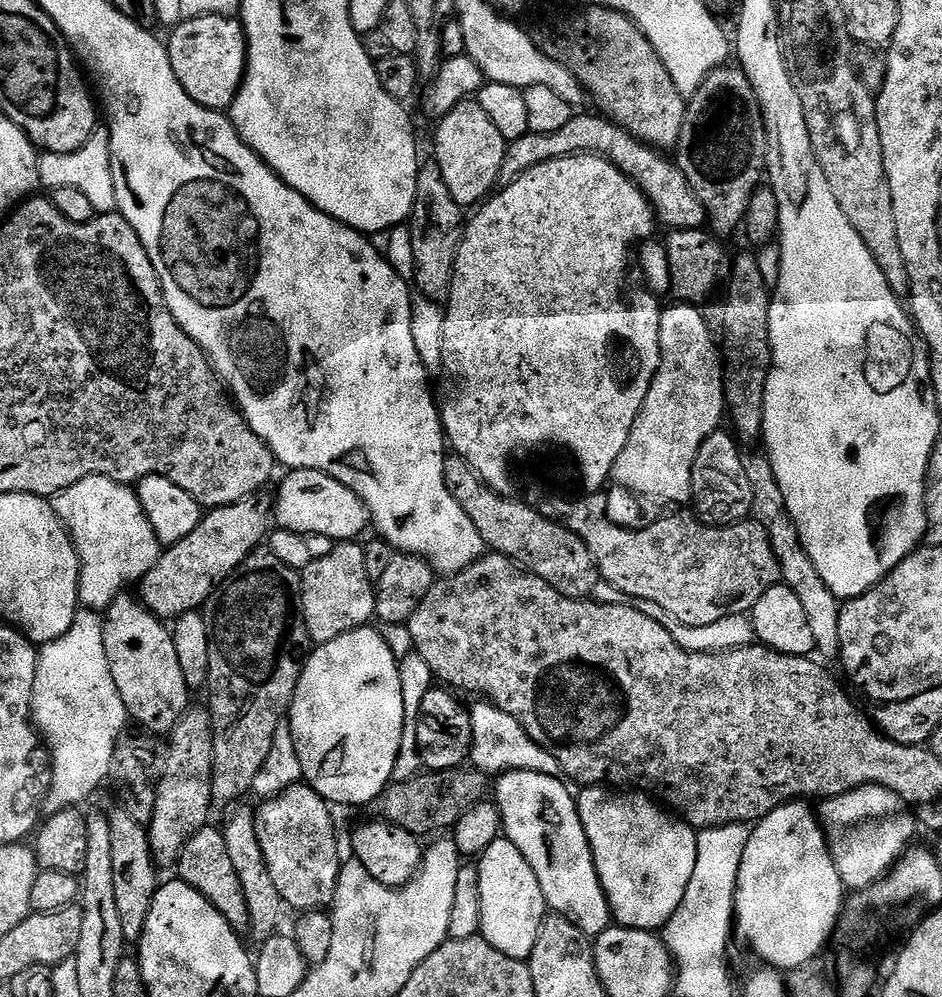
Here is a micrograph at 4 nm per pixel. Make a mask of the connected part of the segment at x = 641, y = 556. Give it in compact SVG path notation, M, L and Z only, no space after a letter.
M599 494L589 503L571 507L566 512L566 523L586 542L601 581L614 586L621 597L636 602L658 602L664 612L674 614L674 618L686 626L710 626L727 616L751 613L758 598L781 583L780 563L770 546L768 531L761 524L741 522L728 524L725 528L713 528L711 524L704 524L695 515L689 514L652 520L637 530L624 529L607 518L606 504L605 497Z

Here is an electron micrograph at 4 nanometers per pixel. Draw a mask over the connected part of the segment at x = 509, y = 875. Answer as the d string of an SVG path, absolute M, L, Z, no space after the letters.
M506 838L490 842L488 849L478 857L478 867L482 890L480 935L494 946L494 950L502 950L502 954L510 954L510 958L527 961L549 911L542 886L538 886L538 874L534 874L534 870L530 870L530 862L522 858L522 850Z

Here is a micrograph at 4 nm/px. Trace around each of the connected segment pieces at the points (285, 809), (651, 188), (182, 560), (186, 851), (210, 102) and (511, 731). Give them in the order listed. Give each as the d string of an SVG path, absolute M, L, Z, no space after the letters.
M301 782L282 790L282 794L267 797L261 804L264 805L255 809L258 842L262 846L262 858L266 858L266 867L270 869L270 878L274 878L274 886L278 886L278 894L285 905L289 909L296 908L297 913L327 909L336 893L342 863L340 844L336 841L336 824L332 821L333 809L328 801L307 783Z
M603 114L596 116L573 115L562 130L554 130L554 134L534 134L511 141L507 145L499 183L507 186L512 184L524 173L542 162L550 162L554 158L563 156L575 156L581 152L590 152L594 156L600 156L604 160L612 161L614 167L622 170L626 178L630 178L639 186L644 197L652 205L652 211L656 213L659 223L665 224L665 229L677 228L704 228L706 217L702 202L696 196L696 192L690 186L686 174L680 168L679 163L667 160L665 153L650 144L643 144L634 134L630 134L622 126L608 119Z
M268 490L258 491L230 506L211 509L185 540L169 544L161 551L158 562L139 581L140 603L165 622L203 609L216 589L239 569L240 563L265 543L270 532L268 523L271 525L273 520L274 496Z
M212 827L199 828L184 843L182 854L174 865L175 875L194 890L198 890L198 894L202 894L202 898L206 898L206 902L210 902L214 906L214 910L218 910L218 914L222 914L222 918L226 918L226 922L230 922L230 926L236 933L244 934L248 932L250 922L250 910L246 910L246 894L242 894L242 882L239 881L238 873L234 871L234 865L230 859L230 853L226 850L226 838L223 831L219 827Z
M199 16L184 20L173 30L172 37L167 37L166 47L178 82L182 82L186 94L190 94L194 102L217 110L231 109L248 66L248 42L239 19Z
M480 700L471 707L472 754L470 757L473 767L493 776L506 771L526 771L546 774L561 779L563 772L558 760L552 754L538 746L529 738L523 726L512 715L502 711L495 704Z

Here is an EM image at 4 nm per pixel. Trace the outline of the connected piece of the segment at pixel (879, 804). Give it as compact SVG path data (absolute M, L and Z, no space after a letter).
M867 784L861 788L850 790L841 796L825 799L818 816L826 829L828 849L832 855L834 866L838 870L838 878L843 882L845 889L863 890L871 888L891 870L892 865L908 851L913 843L912 835L918 829L918 821L911 811L906 810L906 805L890 790L877 784Z

